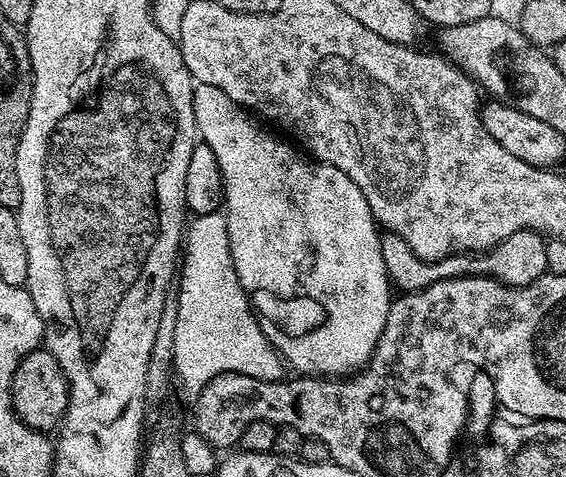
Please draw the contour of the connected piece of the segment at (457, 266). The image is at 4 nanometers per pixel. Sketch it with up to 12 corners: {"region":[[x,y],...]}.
{"region":[[511,233],[488,251],[419,258],[381,237],[389,282],[401,293],[460,275],[522,287],[546,274],[546,240]]}

